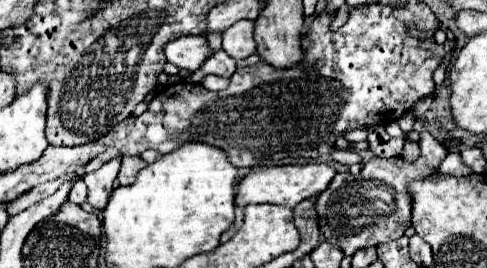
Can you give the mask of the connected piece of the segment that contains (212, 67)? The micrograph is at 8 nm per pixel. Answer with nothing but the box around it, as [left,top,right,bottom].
[187,50,235,82]

